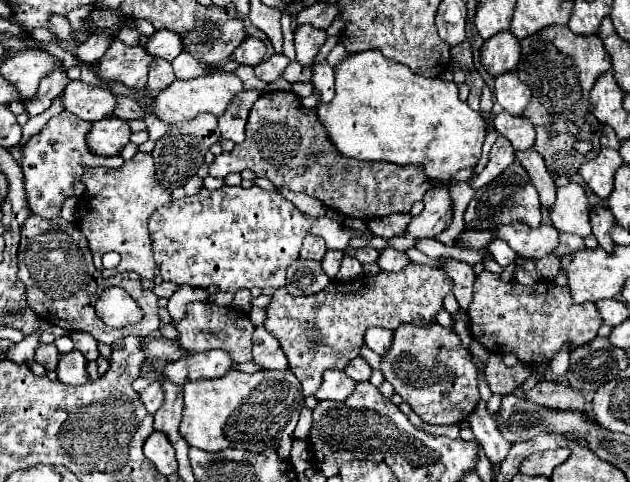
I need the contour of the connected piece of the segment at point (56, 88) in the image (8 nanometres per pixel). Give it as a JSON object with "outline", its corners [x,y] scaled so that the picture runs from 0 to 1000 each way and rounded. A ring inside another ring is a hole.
{"outline":[[[90,137],[81,154],[75,154],[75,158],[65,166],[65,187],[62,187],[59,203],[52,203],[49,212],[40,216],[43,237],[46,237],[46,241],[59,241],[59,237],[71,232],[71,228],[84,216],[84,207],[103,187],[103,178],[106,178],[110,166],[113,166],[113,162],[106,158],[106,145],[103,145],[100,137]]]}

